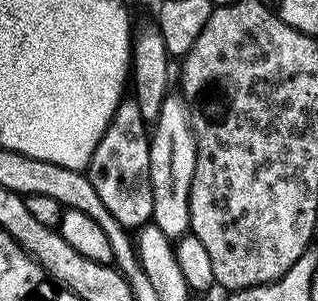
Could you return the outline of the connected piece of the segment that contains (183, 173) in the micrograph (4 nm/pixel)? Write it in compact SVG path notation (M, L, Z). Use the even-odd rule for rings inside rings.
M167 96L155 128L151 137L149 160L153 190L152 222L164 231L166 237L179 240L190 232L191 188L198 165L198 143L190 122L189 105L184 96Z

